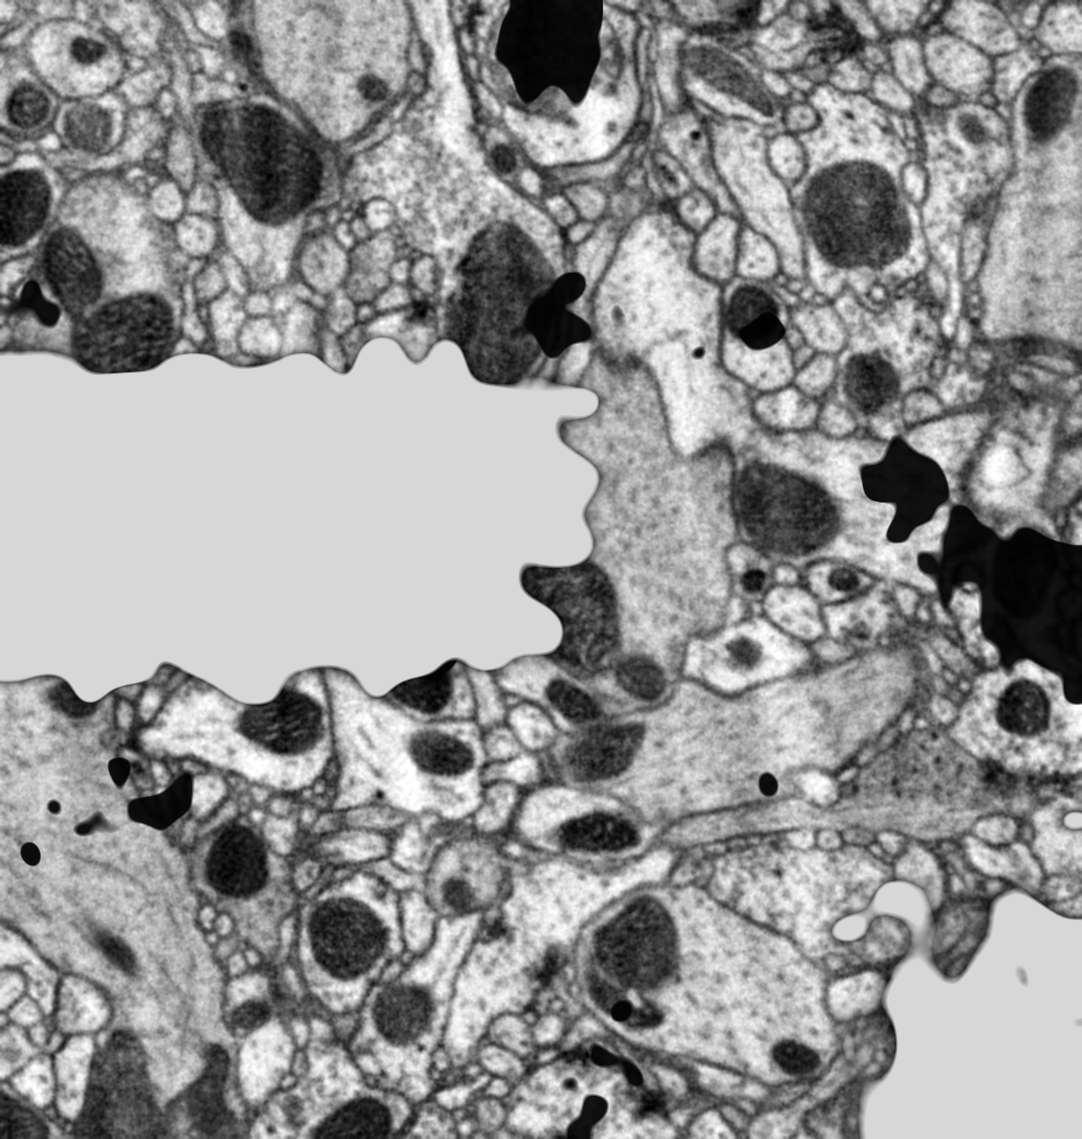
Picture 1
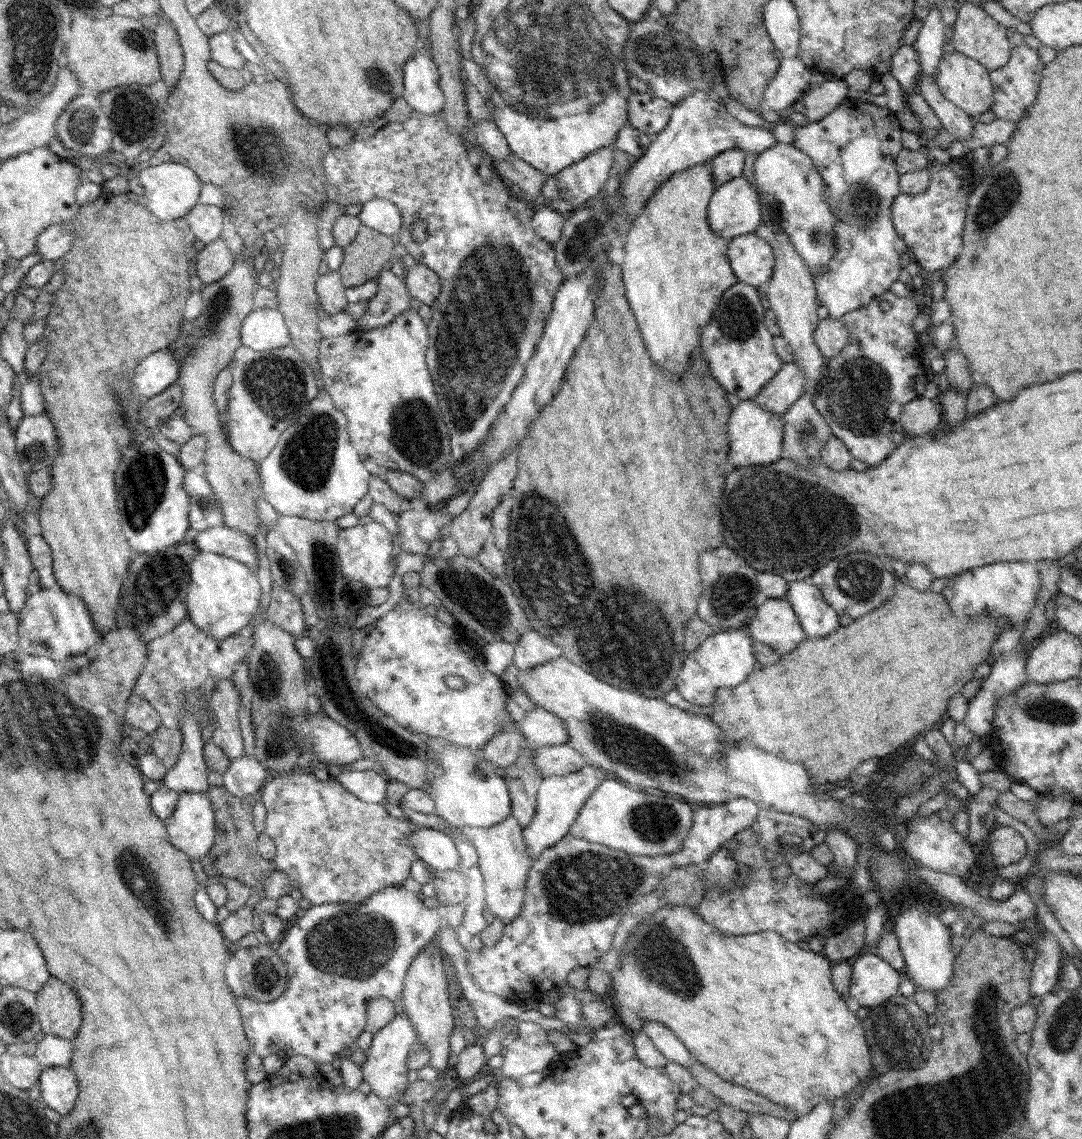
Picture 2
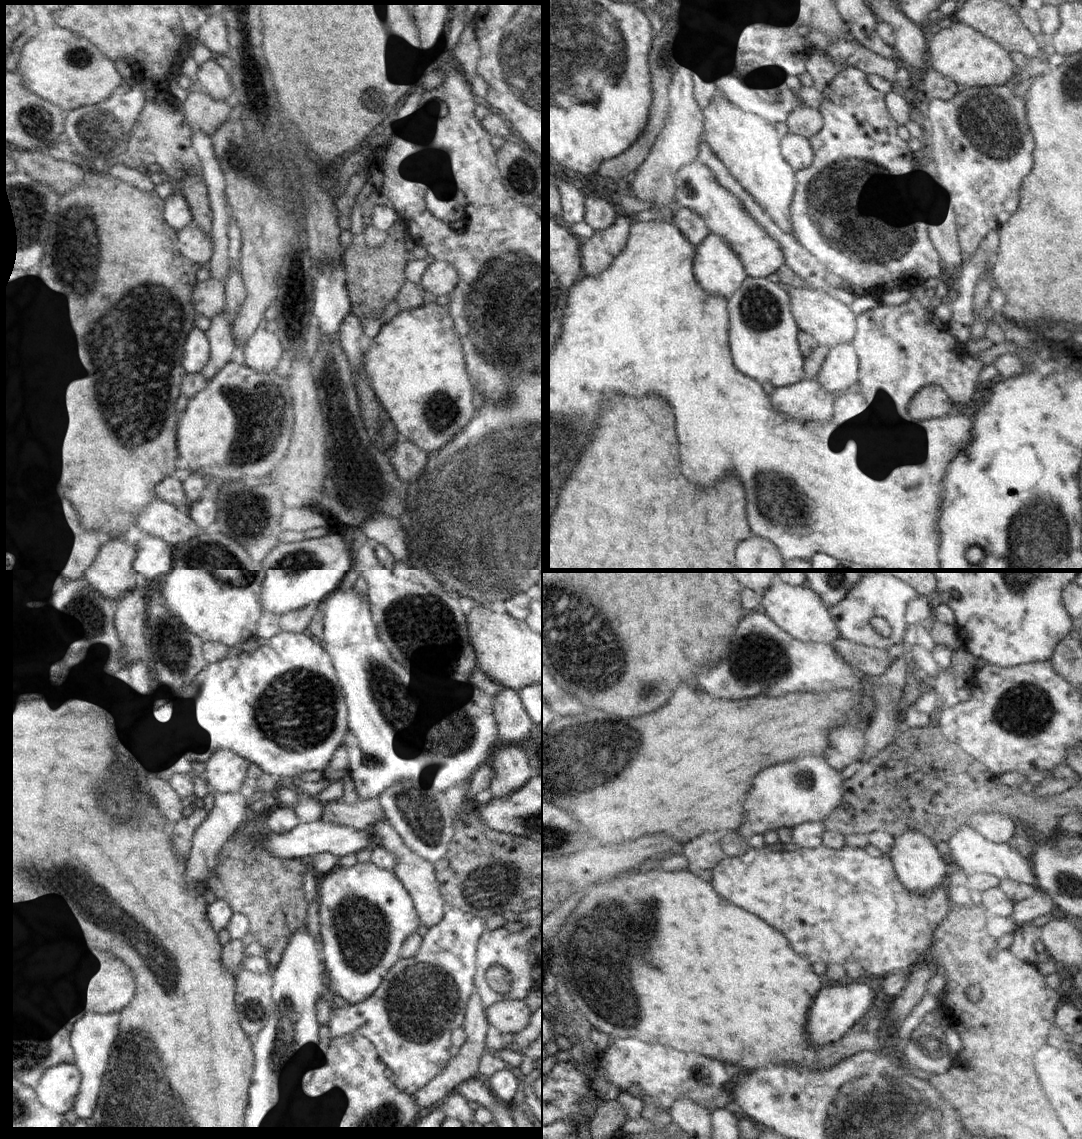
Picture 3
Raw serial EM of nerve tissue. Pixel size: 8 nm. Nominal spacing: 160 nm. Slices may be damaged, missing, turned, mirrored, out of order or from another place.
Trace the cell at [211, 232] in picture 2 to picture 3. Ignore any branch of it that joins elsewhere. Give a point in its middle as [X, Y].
[193, 243]

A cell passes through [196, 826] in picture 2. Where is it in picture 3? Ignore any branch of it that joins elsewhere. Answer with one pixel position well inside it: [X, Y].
[225, 772]

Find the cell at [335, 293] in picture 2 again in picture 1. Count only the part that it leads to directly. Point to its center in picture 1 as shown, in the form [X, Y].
[324, 264]

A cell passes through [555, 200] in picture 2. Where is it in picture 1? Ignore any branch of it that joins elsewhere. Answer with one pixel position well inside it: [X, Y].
[589, 200]

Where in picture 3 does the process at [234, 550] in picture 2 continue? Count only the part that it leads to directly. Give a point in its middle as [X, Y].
[160, 520]

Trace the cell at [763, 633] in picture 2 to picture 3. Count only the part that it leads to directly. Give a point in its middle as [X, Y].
[798, 610]

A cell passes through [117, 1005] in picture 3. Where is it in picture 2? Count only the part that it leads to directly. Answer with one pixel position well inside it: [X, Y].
[59, 1011]

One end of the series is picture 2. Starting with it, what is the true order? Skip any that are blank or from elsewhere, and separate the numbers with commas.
2, 1, 3

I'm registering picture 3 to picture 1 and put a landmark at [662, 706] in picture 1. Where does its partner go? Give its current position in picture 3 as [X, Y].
[663, 709]

